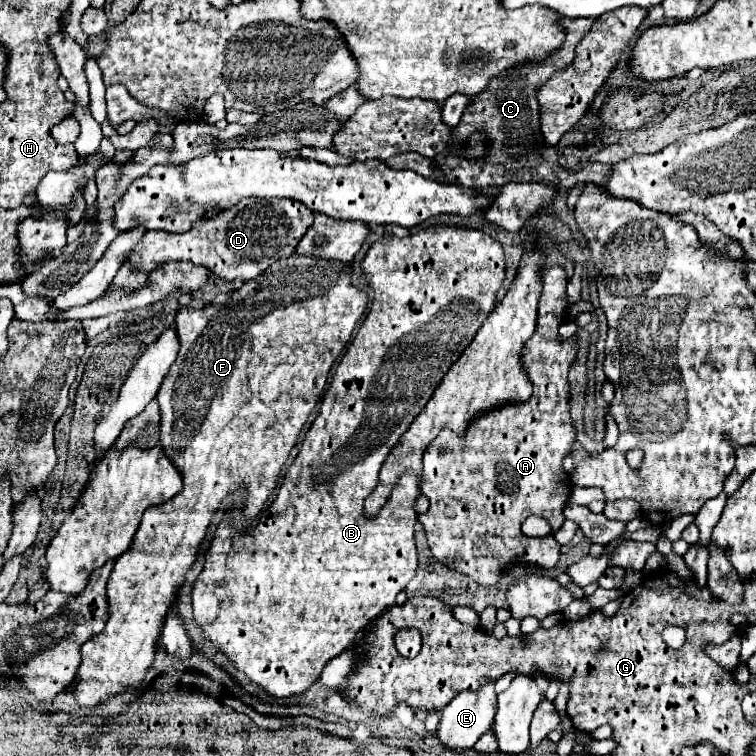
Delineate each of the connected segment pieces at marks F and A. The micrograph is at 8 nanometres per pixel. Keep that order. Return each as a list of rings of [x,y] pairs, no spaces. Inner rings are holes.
[[[290,255],[286,259],[276,261],[274,265],[270,265],[262,275],[258,275],[256,279],[246,281],[240,291],[234,291],[224,305],[208,305],[202,309],[192,309],[192,307],[184,307],[180,305],[178,315],[176,315],[176,331],[178,331],[178,339],[180,339],[180,353],[178,359],[174,361],[174,365],[170,367],[168,375],[164,377],[160,391],[156,395],[158,403],[160,403],[160,413],[162,413],[162,421],[160,421],[160,443],[162,449],[166,451],[166,455],[170,457],[170,461],[180,469],[182,479],[184,479],[184,489],[174,495],[174,499],[162,503],[162,507],[154,507],[154,511],[146,511],[142,523],[140,523],[140,531],[134,537],[134,547],[130,547],[130,551],[126,551],[126,555],[120,555],[116,559],[116,565],[112,569],[112,575],[108,579],[108,603],[110,603],[110,619],[104,627],[104,631],[100,635],[96,635],[96,639],[90,639],[82,645],[82,663],[76,675],[76,697],[78,703],[84,707],[94,707],[96,703],[104,701],[108,693],[118,693],[120,689],[124,689],[126,685],[140,685],[146,677],[148,667],[154,661],[154,649],[156,643],[160,639],[162,633],[162,621],[170,609],[170,605],[176,599],[176,593],[180,589],[180,585],[186,579],[186,571],[192,567],[198,547],[206,535],[208,523],[214,515],[216,509],[220,509],[224,497],[228,497],[232,493],[232,489],[236,487],[244,487],[246,489],[246,503],[244,503],[244,513],[246,517],[254,517],[264,503],[268,501],[270,493],[274,491],[280,471],[284,467],[284,463],[288,461],[294,445],[298,443],[300,431],[308,419],[308,415],[312,413],[312,409],[320,403],[324,389],[326,389],[326,379],[328,379],[328,371],[332,369],[334,361],[340,357],[340,353],[344,351],[346,343],[350,341],[350,335],[358,323],[358,319],[362,317],[364,309],[366,309],[368,297],[364,291],[356,289],[350,283],[350,267],[346,263],[340,261],[324,261],[324,259],[316,259],[316,257],[300,257],[300,255]]]
[[[548,267],[542,271],[544,289],[538,303],[538,327],[534,337],[522,349],[522,361],[528,371],[528,377],[534,385],[534,393],[526,403],[510,403],[510,407],[498,407],[498,411],[490,411],[490,415],[482,415],[482,419],[474,419],[466,429],[466,435],[454,435],[454,431],[440,431],[440,435],[430,443],[424,455],[424,469],[420,477],[420,495],[426,495],[430,507],[426,513],[418,515],[418,521],[424,525],[428,545],[432,555],[466,575],[470,575],[480,585],[494,585],[498,581],[500,569],[514,561],[532,563],[538,567],[554,567],[560,557],[560,543],[554,539],[554,531],[562,527],[566,517],[562,515],[568,505],[570,493],[574,489],[570,475],[564,471],[562,461],[570,455],[572,443],[576,441],[576,427],[570,417],[570,383],[568,371],[576,361],[578,339],[572,335],[570,339],[560,339],[558,329],[568,319],[568,299],[566,285],[568,275],[562,267]],[[540,515],[544,517],[552,531],[546,537],[526,537],[520,531],[520,525],[526,517]]]

